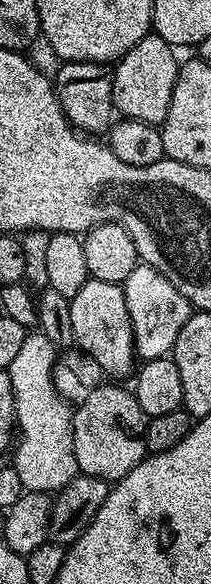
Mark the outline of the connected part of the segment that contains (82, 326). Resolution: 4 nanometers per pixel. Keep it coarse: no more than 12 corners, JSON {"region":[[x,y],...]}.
{"region":[[91,278],[70,297],[74,344],[107,377],[136,368],[121,287]]}

